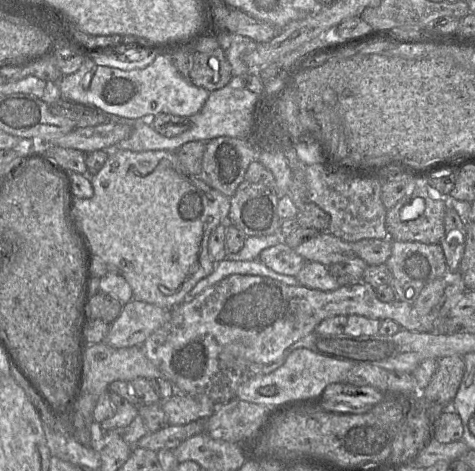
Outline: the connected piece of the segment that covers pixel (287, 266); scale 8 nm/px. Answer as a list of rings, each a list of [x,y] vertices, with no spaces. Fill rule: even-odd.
[[[283,241],[262,250],[259,260],[273,271],[296,276],[306,263],[305,259]]]

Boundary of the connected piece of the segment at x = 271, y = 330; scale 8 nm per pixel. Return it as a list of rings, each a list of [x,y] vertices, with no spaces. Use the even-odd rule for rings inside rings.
[[[233,274],[206,288],[195,298],[188,298],[172,308],[170,319],[152,333],[141,347],[177,393],[207,397],[214,404],[223,405],[235,399],[239,386],[250,379],[251,364],[271,364],[277,361],[289,346],[314,332],[321,321],[338,315],[360,315],[380,321],[390,319],[398,323],[401,329],[411,332],[452,334],[459,331],[450,317],[437,316],[435,308],[428,314],[420,315],[413,305],[405,302],[380,301],[376,289],[363,281],[340,286],[334,291],[321,291],[305,286],[289,286],[264,276]]]

